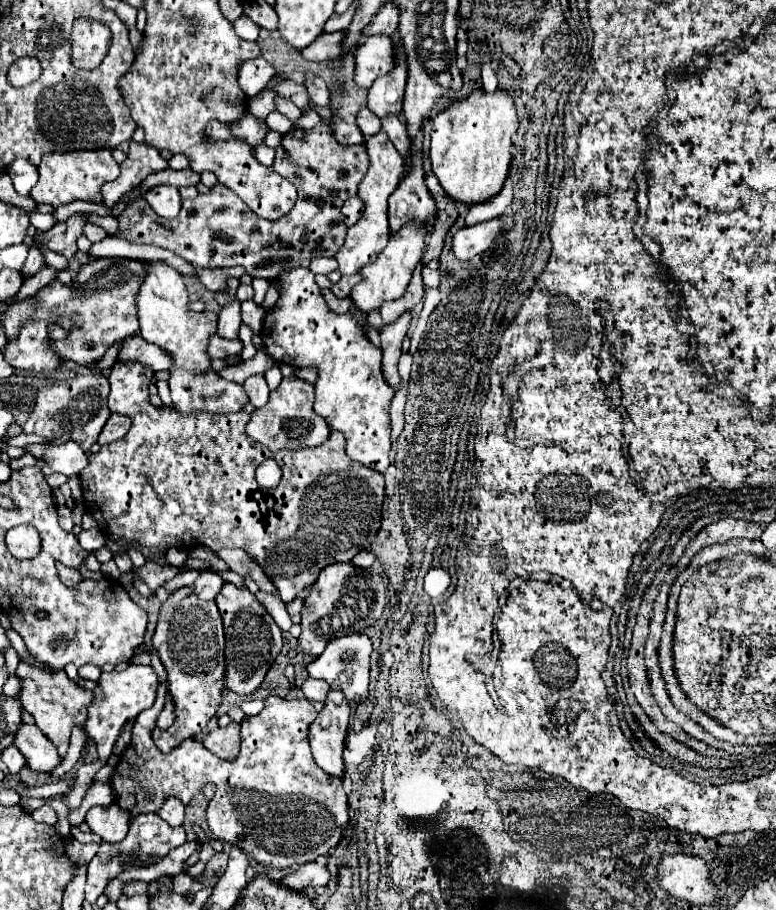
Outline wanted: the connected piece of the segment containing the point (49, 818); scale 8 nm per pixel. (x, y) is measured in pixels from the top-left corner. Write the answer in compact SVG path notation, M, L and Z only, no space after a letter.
M47 805L35 809L35 811L31 813L31 817L35 819L35 821L46 823L47 825L57 825L57 821L59 821L59 819L57 819L57 813L55 813L51 807L47 807Z

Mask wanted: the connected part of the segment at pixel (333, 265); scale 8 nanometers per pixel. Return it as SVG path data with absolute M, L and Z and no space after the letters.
M315 257L313 265L309 265L309 269L311 269L313 273L329 275L331 271L335 271L335 269L337 269L337 261L335 258Z

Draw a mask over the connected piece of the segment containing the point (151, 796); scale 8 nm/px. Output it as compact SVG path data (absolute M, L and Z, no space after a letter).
M159 685L159 691L157 691L157 699L153 703L153 707L149 707L145 713L139 713L137 719L135 719L135 725L131 729L131 743L129 747L123 751L123 755L119 757L119 763L115 765L115 771L113 771L113 777L111 777L111 787L113 787L113 797L115 797L115 805L119 805L121 809L125 809L129 813L129 821L135 821L137 815L145 815L145 813L157 813L161 809L161 805L165 803L167 797L177 797L183 801L183 805L189 805L191 797L203 789L203 785L207 783L213 783L217 787L215 791L215 807L207 807L207 823L209 823L209 829L211 833L221 839L221 841L227 841L239 849L243 849L249 857L253 857L257 863L261 865L271 865L275 869L291 869L291 867L297 867L297 865L303 865L303 863L311 863L315 861L319 855L327 855L329 849L333 849L339 839L341 839L341 827L347 825L349 821L349 815L347 815L347 793L343 791L343 781L339 777L333 777L329 773L325 773L321 767L317 767L317 763L313 761L313 753L311 753L311 747L309 747L309 727L313 723L313 719L317 717L317 711L313 707L311 701L307 699L295 699L295 701L287 701L287 699L281 699L281 697L267 697L265 699L265 709L259 713L259 715L253 715L253 717L245 717L241 721L241 753L235 761L223 761L219 759L217 755L213 755L209 749L203 747L201 741L197 739L183 739L171 753L163 755L155 745L153 745L153 739L151 739L151 731L155 729L155 719L159 717L163 705L165 705L165 693L167 693L167 687L165 685Z

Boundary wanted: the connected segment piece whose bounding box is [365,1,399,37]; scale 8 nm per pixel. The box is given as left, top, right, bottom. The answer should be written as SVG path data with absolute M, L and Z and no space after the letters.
M389 1L389 5L385 5L385 9L381 9L377 19L373 19L373 25L365 31L365 37L393 35L397 31L397 27L399 27L399 9Z

